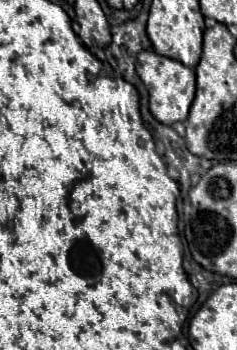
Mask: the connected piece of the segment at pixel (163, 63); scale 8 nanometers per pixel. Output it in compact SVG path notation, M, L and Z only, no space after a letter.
M141 51L137 55L137 73L149 91L149 109L153 117L165 125L185 121L195 97L195 71L183 63L157 55L155 51Z

